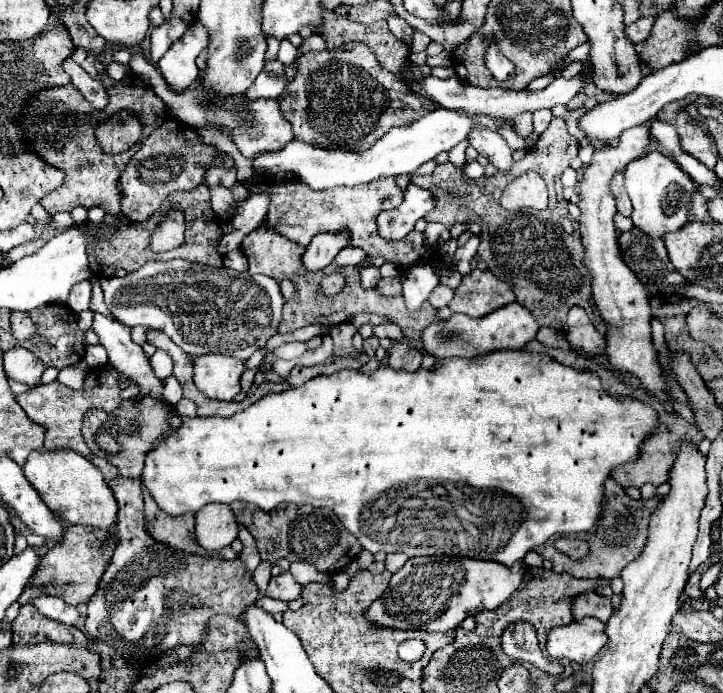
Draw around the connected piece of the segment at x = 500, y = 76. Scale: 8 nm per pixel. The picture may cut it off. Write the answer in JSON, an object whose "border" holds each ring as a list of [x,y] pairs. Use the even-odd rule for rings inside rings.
{"border":[[[489,42],[483,60],[485,60],[491,76],[493,76],[495,80],[499,80],[499,82],[509,80],[511,76],[515,76],[515,66],[499,52],[499,48],[497,48],[495,42]]]}

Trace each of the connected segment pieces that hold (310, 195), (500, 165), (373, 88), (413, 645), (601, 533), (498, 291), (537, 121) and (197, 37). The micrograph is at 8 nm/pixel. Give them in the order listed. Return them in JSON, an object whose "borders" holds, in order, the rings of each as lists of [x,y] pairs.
{"borders":[[[[261,178],[263,184],[255,192],[267,192],[271,196],[271,208],[265,224],[269,228],[279,230],[289,240],[307,246],[315,234],[321,232],[347,232],[349,246],[357,246],[365,250],[367,256],[381,256],[385,262],[395,264],[397,268],[411,268],[421,262],[421,250],[431,250],[425,234],[411,232],[403,240],[385,240],[377,230],[377,214],[381,210],[391,210],[401,204],[403,190],[397,186],[397,178],[377,178],[367,184],[359,184],[353,188],[331,188],[331,190],[311,190],[301,180],[291,180],[287,184],[275,184],[271,180]]],[[[475,128],[469,136],[469,144],[485,156],[501,174],[507,174],[513,166],[513,150],[497,132],[489,132],[487,128]]],[[[343,44],[341,48],[325,50],[325,52],[305,52],[299,58],[295,80],[291,82],[291,92],[279,100],[283,116],[293,124],[293,134],[297,140],[307,140],[307,144],[315,144],[319,148],[335,148],[335,150],[351,150],[363,152],[375,144],[381,136],[385,136],[393,126],[407,126],[419,116],[435,110],[435,104],[409,90],[409,86],[395,78],[393,72],[383,68],[377,56],[365,48],[365,44]]],[[[409,639],[399,645],[398,655],[404,660],[414,662],[423,656],[425,650],[426,647],[422,640]]],[[[609,478],[605,484],[605,502],[603,502],[603,512],[599,514],[599,520],[595,524],[595,528],[591,528],[591,532],[587,532],[587,542],[591,546],[591,552],[587,558],[583,560],[569,560],[565,554],[556,550],[554,541],[557,536],[550,537],[544,545],[533,548],[533,551],[540,554],[544,559],[551,560],[553,570],[555,572],[567,572],[575,578],[617,578],[619,572],[633,560],[637,560],[643,552],[643,546],[647,542],[647,526],[649,526],[649,516],[653,514],[653,510],[659,506],[659,502],[663,500],[663,496],[655,496],[649,500],[633,500],[625,494],[625,490],[613,480]]],[[[475,268],[465,274],[461,284],[455,288],[455,298],[451,300],[451,312],[461,312],[471,318],[485,316],[501,306],[507,306],[515,300],[511,286],[499,280],[489,270]]],[[[537,110],[535,114],[533,114],[533,124],[535,124],[535,134],[541,134],[545,128],[547,128],[547,124],[551,122],[551,118],[553,118],[553,114],[551,114],[551,110]]],[[[193,20],[187,26],[187,32],[177,42],[173,42],[173,46],[159,60],[159,72],[167,84],[171,84],[175,90],[187,88],[199,76],[195,60],[203,50],[207,50],[207,44],[207,28],[199,20]]]]}

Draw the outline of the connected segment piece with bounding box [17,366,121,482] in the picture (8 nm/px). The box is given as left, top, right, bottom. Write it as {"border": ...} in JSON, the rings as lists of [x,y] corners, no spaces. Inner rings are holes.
{"border":[[[103,366],[103,368],[93,368],[87,378],[85,378],[85,384],[81,390],[71,390],[67,386],[63,386],[61,382],[49,382],[49,384],[41,384],[33,390],[27,390],[25,394],[19,394],[17,396],[17,402],[21,404],[21,408],[25,408],[27,416],[45,428],[45,448],[47,450],[57,450],[57,448],[71,448],[75,452],[79,452],[81,456],[85,456],[87,460],[93,458],[93,464],[103,472],[103,478],[105,482],[111,482],[115,480],[119,474],[117,474],[117,468],[111,466],[109,462],[105,462],[103,458],[99,456],[93,456],[93,452],[89,452],[87,444],[83,442],[83,436],[81,436],[81,420],[83,420],[83,414],[89,410],[89,408],[101,408],[105,412],[113,412],[119,408],[121,404],[121,388],[119,388],[119,380],[121,380],[121,374],[119,370],[115,368],[109,368],[109,366]]]}

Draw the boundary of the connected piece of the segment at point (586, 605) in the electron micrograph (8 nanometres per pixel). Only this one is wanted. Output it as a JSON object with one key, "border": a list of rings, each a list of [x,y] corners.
{"border":[[[585,592],[571,600],[571,612],[573,612],[573,620],[593,616],[593,618],[599,618],[601,622],[607,622],[613,612],[613,606],[609,598],[603,598],[595,592]]]}

